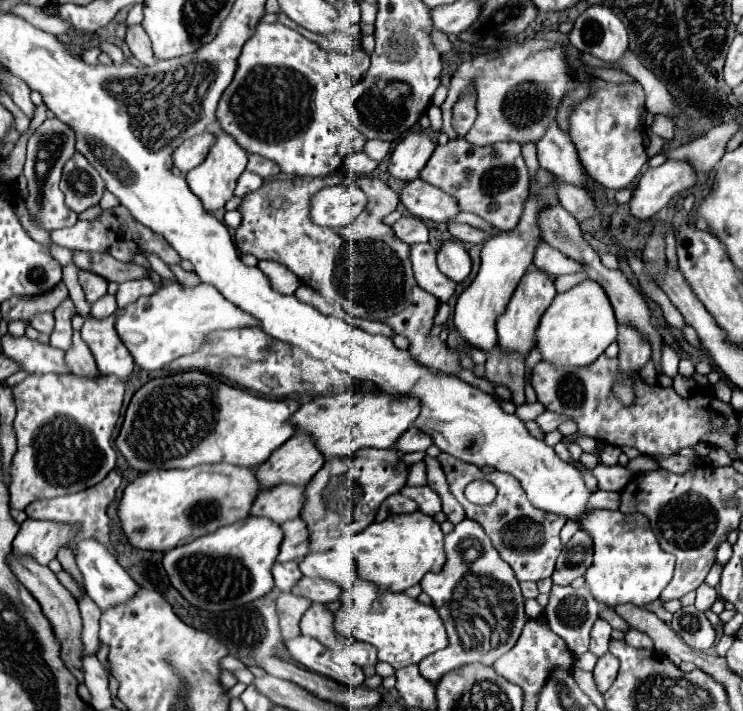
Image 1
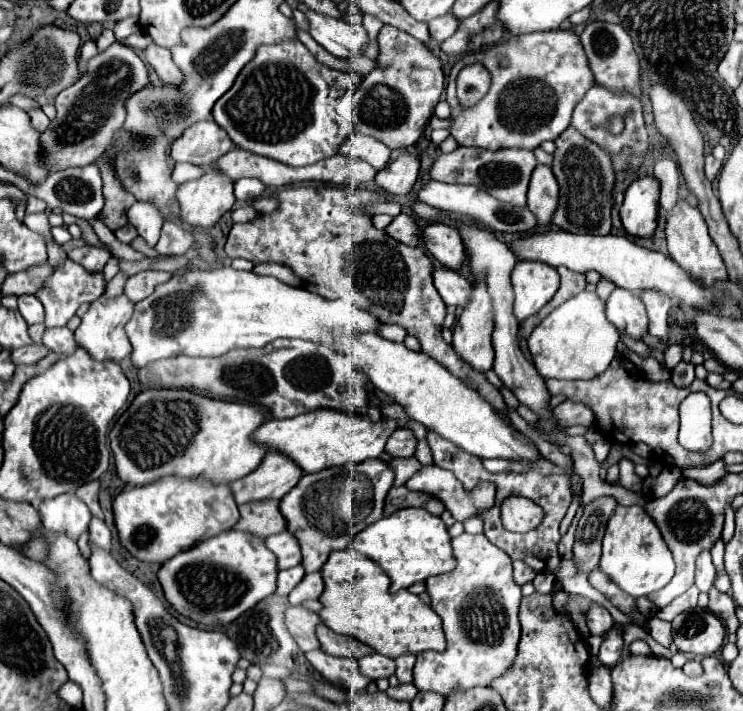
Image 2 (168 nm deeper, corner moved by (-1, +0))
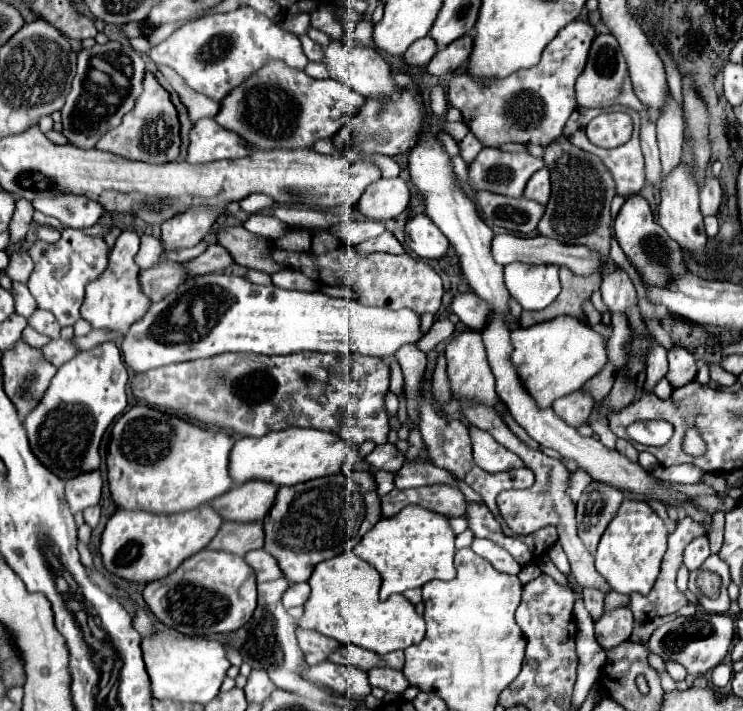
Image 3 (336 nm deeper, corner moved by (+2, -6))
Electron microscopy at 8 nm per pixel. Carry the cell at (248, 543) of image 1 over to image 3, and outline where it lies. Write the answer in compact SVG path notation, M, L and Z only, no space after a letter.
M206 551L186 559L166 579L148 583L142 591L148 609L160 623L184 635L230 633L242 627L256 609L256 579L252 567L238 555Z

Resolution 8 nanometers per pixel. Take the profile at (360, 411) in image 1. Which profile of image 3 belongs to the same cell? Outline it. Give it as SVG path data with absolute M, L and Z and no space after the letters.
M290 427L286 431L272 431L264 437L240 437L234 441L234 447L230 451L230 477L234 479L234 485L242 485L248 481L268 481L276 487L284 485L296 485L306 483L316 477L326 477L342 471L344 461L356 461L358 449L352 451L348 443L328 431L316 431L316 429L300 429Z

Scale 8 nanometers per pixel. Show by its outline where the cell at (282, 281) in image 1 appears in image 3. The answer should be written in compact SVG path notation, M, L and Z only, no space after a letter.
M286 269L280 273L272 275L274 285L284 287L284 289L304 289L304 291L318 291L318 283L304 273L298 273L294 269Z

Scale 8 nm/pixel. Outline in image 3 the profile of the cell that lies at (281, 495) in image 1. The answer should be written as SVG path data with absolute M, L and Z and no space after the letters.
M222 523L216 537L208 543L206 549L226 551L238 557L244 557L252 549L264 547L262 523Z

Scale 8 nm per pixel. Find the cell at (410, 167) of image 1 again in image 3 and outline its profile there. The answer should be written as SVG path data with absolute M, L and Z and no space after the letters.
M402 177L380 179L372 183L358 201L358 211L374 221L386 221L400 215L410 201L408 185Z

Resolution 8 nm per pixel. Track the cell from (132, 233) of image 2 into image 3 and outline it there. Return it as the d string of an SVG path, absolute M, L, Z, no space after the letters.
M124 231L110 253L106 271L98 279L86 285L86 297L80 313L82 313L82 319L86 319L92 327L108 327L108 329L118 329L126 333L130 325L136 323L152 305L152 301L146 299L146 295L142 295L142 289L138 289L140 267L134 261L138 247L140 247L140 237L134 231Z

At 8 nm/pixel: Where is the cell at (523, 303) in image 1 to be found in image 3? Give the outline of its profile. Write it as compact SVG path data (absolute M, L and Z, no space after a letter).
M510 263L504 267L504 283L510 295L528 311L548 307L560 293L556 265Z

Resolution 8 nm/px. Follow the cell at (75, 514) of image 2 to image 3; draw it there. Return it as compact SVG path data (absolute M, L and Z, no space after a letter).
M92 471L90 475L78 475L78 479L66 481L66 501L72 513L96 505L100 501L100 489L102 489L100 471Z

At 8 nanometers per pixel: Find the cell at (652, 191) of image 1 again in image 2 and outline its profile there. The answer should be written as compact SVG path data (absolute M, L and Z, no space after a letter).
M655 177L635 179L627 191L621 205L621 221L629 235L651 237L657 227L661 183Z

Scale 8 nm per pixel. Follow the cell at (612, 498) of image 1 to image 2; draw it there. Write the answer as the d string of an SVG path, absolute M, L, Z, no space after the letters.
M581 505L581 507L577 509L577 515L573 517L573 521L571 521L571 525L569 525L569 529L567 529L567 533L565 533L565 535L561 537L561 541L559 541L559 553L561 553L563 559L571 559L571 557L573 557L573 553L571 553L571 547L573 547L573 533L575 533L575 529L577 529L579 519L583 517L583 511L585 511L585 505Z

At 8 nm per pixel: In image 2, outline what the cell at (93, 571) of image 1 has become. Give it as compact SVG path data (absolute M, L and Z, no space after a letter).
M93 517L91 519L91 525L89 525L89 543L105 549L107 553L111 553L111 531L97 517Z

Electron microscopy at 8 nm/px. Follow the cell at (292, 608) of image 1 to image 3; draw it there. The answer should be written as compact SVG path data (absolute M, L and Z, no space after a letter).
M300 627L296 629L296 637L298 637L298 643L300 643L300 649L304 651L308 665L316 665L316 663L326 661L330 651L336 651L338 645L340 645L336 639L324 637L316 631L304 631Z

